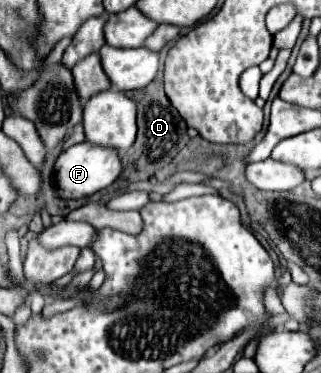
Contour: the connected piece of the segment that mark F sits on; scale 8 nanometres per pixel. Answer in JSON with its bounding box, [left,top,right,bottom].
[54,141,122,199]

